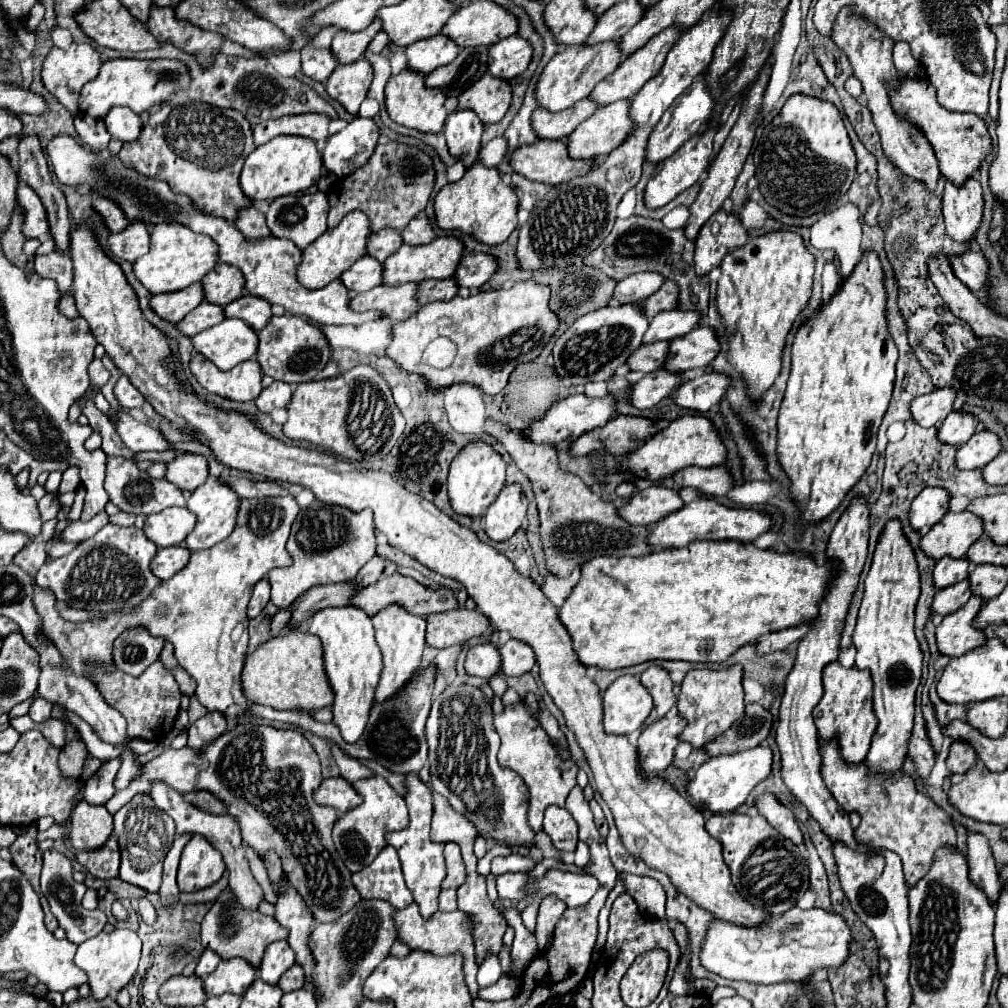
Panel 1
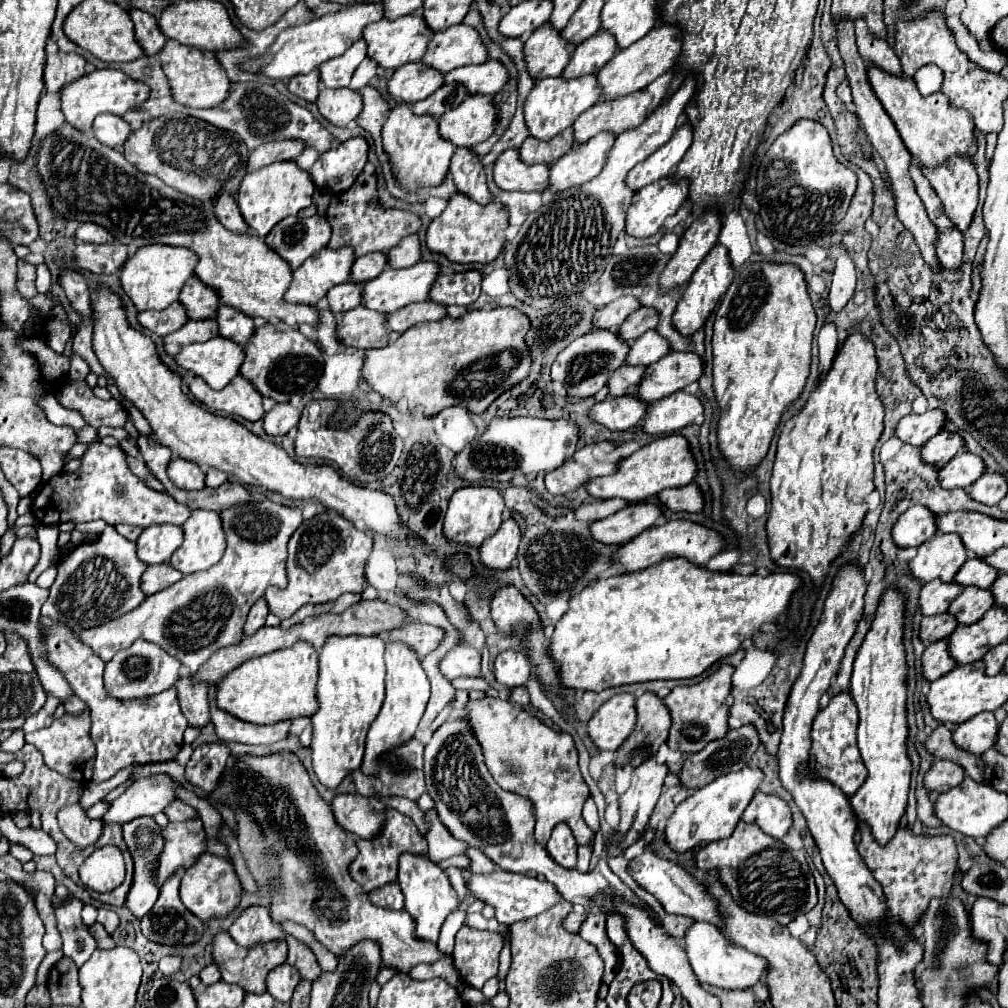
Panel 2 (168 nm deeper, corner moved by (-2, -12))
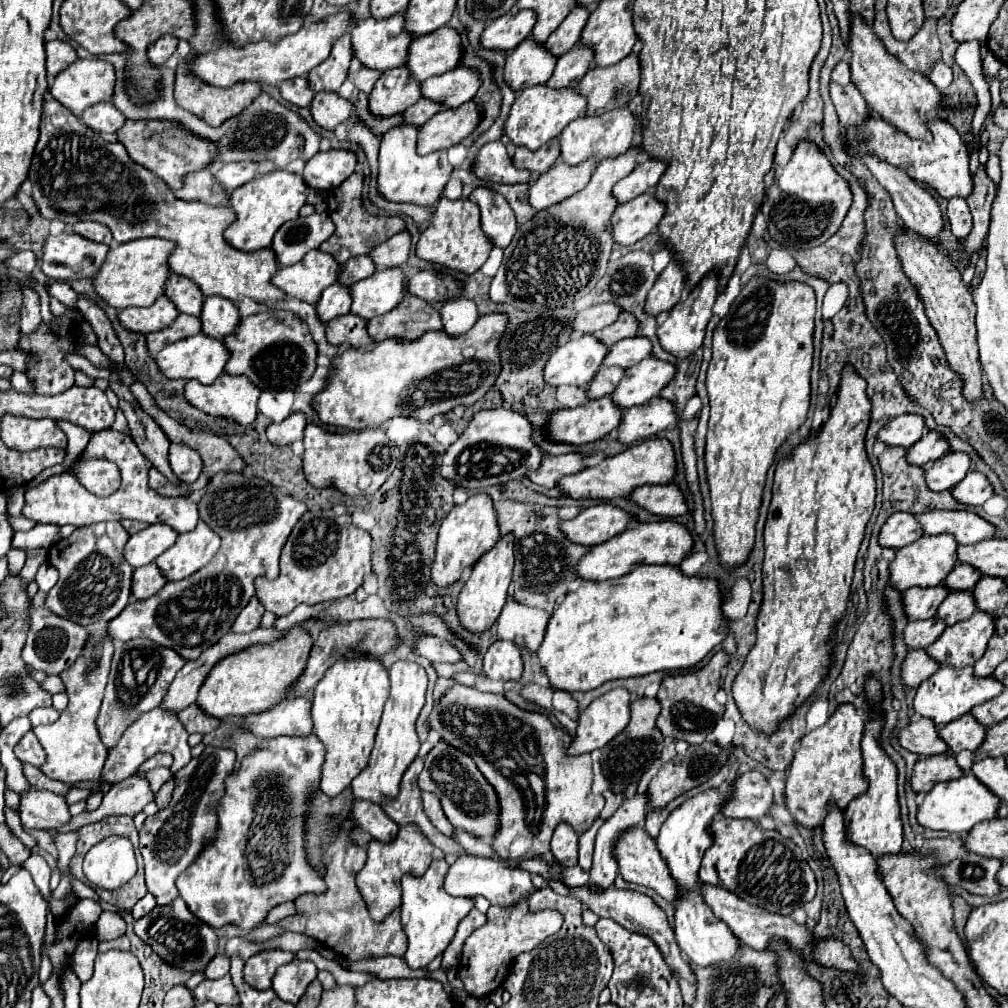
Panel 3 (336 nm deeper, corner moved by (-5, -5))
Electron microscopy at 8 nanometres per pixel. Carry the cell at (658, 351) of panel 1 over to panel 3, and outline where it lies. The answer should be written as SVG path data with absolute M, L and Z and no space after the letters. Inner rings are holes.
M600 367L586 389L588 399L600 399L600 397L606 397L608 393L612 393L612 389L616 387L616 381L620 381L622 375L624 375L624 369Z

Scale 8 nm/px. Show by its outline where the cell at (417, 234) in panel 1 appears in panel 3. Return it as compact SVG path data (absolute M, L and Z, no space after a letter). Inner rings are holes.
M402 231L386 239L382 245L376 245L368 255L374 261L376 269L388 269L406 263L408 253L410 253L410 233Z

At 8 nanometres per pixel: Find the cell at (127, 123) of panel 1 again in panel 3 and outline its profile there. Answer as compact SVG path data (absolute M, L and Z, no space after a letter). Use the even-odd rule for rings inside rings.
M100 103L100 105L88 107L82 113L82 121L90 129L96 129L98 133L116 133L120 129L120 125L124 125L126 119L112 103Z

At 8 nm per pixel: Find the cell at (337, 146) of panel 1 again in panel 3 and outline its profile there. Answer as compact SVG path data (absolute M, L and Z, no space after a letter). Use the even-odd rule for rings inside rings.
M326 151L326 153L316 153L306 167L304 167L304 183L312 189L328 191L340 185L340 181L348 179L354 173L356 167L356 157L350 151Z

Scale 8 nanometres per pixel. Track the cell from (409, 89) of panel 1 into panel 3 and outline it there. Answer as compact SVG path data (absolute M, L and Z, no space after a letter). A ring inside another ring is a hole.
M404 123L390 129L382 137L380 159L378 159L378 193L394 203L432 207L442 197L442 191L452 173L452 165L448 163L448 157L444 153L430 153L426 157L418 157L416 137L418 137L418 129L412 129L412 125L404 125Z

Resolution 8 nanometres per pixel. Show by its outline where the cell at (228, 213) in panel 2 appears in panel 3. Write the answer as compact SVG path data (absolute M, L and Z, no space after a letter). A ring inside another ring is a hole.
M208 169L188 173L184 177L182 189L174 191L174 197L182 199L182 201L204 201L208 205L228 203L228 195L220 193L220 189L216 189L216 181L212 181L212 173Z

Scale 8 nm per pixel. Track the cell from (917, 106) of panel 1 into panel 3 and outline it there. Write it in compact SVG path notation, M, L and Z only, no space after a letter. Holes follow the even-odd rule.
M854 17L850 21L850 41L846 47L850 51L852 83L862 93L868 107L900 131L908 133L908 137L928 141L928 127L924 121L928 121L928 117L942 117L942 111L938 109L942 103L940 91L922 73L908 69L894 55L890 55L862 17Z

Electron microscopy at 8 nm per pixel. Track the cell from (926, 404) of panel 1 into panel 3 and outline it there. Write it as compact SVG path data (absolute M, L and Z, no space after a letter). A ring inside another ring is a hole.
M898 415L878 431L878 441L888 447L912 447L924 435L924 419L920 415Z

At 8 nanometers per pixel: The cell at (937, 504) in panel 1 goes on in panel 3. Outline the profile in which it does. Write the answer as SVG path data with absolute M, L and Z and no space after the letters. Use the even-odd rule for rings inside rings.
M894 513L882 525L880 535L878 535L878 543L882 547L902 549L920 537L922 537L920 525L916 525L916 517L912 513Z

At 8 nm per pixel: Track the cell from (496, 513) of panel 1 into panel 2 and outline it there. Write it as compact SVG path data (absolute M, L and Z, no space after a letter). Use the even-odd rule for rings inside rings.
M505 518L499 530L481 544L479 548L481 562L487 568L501 568L501 570L509 568L517 554L519 540L521 540L519 524L513 518Z

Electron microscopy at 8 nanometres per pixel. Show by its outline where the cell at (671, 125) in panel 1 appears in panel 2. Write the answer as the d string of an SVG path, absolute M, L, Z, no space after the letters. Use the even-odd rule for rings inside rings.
M685 122L683 126L679 126L675 130L675 134L671 136L671 140L667 144L663 144L657 152L653 152L645 162L637 164L629 176L627 176L627 184L633 190L641 190L647 184L653 184L669 174L675 172L677 164L681 162L683 154L687 152L689 144L693 140L693 128L689 122Z

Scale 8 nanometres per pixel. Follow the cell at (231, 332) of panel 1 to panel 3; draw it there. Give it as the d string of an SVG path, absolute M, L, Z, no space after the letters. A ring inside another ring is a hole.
M198 333L184 341L166 345L154 361L168 379L196 379L202 385L210 385L222 375L228 351L222 341Z

